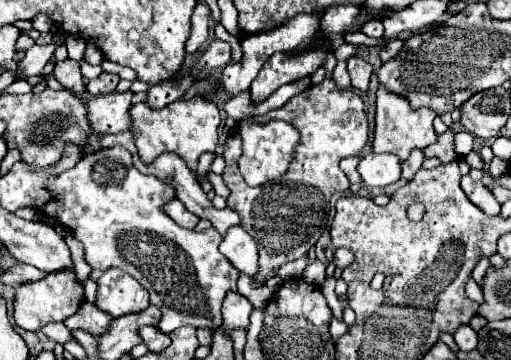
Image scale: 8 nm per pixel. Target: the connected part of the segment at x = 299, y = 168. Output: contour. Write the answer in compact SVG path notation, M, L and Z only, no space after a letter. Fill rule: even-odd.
M333 79L311 85L303 93L291 97L283 107L255 117L257 123L267 123L271 119L291 123L301 135L297 149L293 151L293 161L289 163L285 175L261 187L249 187L237 171L237 131L229 135L223 151L223 157L227 161L223 181L231 189L227 205L239 211L243 229L257 243L261 263L257 279L265 279L271 269L303 257L317 243L327 225L331 195L349 187L349 179L339 169L339 161L349 155L359 155L359 151L369 141L369 125L363 111L363 99L353 93L353 89L337 91Z

